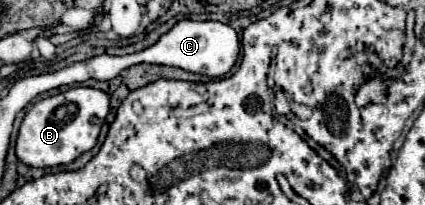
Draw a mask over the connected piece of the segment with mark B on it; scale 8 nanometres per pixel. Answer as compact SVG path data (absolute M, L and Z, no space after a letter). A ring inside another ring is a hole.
M74 87L64 93L46 97L26 113L16 139L16 157L28 167L68 165L84 151L96 145L100 123L110 111L110 97L92 87Z

